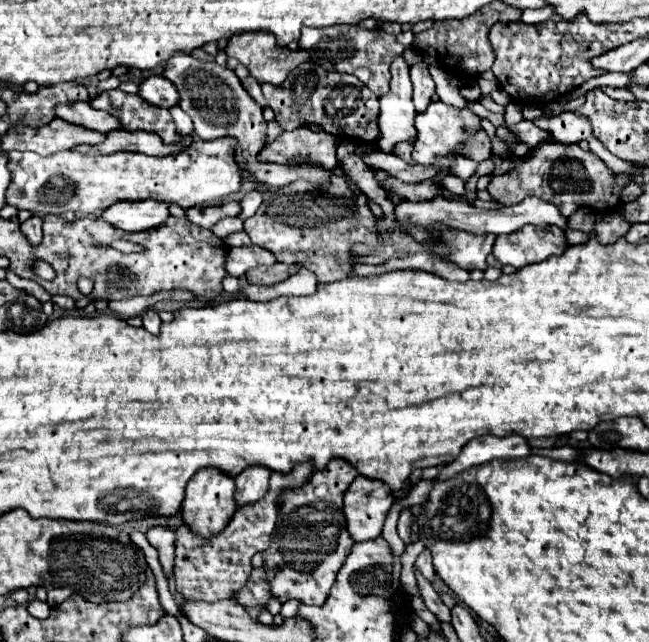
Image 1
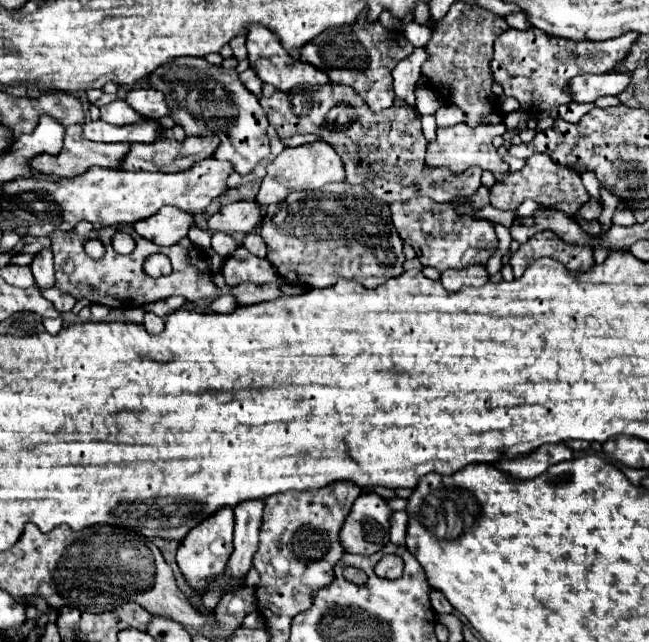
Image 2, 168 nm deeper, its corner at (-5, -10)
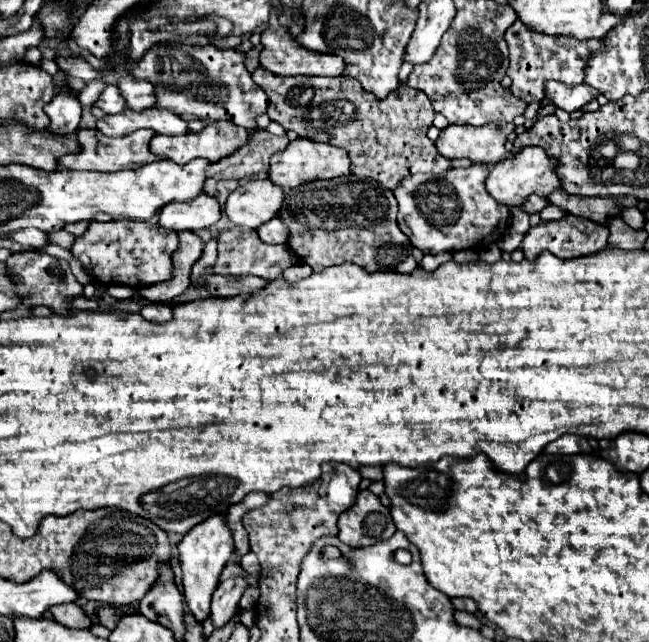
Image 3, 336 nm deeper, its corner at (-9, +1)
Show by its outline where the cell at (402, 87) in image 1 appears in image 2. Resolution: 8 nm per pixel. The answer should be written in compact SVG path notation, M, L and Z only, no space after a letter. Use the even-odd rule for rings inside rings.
M419 47L415 49L409 57L401 59L401 63L397 63L397 67L393 69L393 81L395 81L395 95L399 99L405 99L409 105L415 105L415 83L421 77L421 65L425 63L425 59L429 59L429 53Z

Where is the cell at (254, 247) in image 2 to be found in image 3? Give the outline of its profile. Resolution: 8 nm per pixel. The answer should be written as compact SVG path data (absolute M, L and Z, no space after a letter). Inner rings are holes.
M275 216L275 218L271 218L267 224L261 224L261 226L257 228L257 234L259 234L259 238L261 238L263 242L267 242L267 244L281 244L281 242L287 240L289 230L287 230L287 228L281 224L281 220Z

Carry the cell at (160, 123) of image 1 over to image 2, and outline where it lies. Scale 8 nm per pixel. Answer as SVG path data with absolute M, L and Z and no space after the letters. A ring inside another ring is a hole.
M117 99L117 101L101 107L101 119L111 125L129 125L129 123L141 121L143 117L137 115L123 99Z

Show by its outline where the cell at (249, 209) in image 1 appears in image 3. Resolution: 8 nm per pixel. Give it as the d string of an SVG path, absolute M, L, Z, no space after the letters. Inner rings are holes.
M295 138L293 142L289 142L289 146L283 152L277 152L271 156L269 180L281 188L295 188L303 182L339 178L339 176L347 176L349 172L351 172L349 170L349 156L345 150L325 144L325 142L309 140L309 138Z

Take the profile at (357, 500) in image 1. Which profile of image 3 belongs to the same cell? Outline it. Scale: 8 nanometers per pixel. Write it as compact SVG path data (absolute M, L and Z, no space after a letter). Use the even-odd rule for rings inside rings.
M361 490L353 508L339 516L337 538L347 546L373 546L387 540L397 530L389 508L371 490Z

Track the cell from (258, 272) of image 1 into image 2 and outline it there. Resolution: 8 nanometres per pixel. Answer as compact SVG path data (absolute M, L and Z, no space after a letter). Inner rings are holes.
M241 283L241 285L231 289L231 295L235 297L237 305L253 305L253 303L259 303L259 301L275 299L275 297L281 295L281 291L279 291L277 283L271 283L271 285L265 285L265 287L251 285L251 283Z

